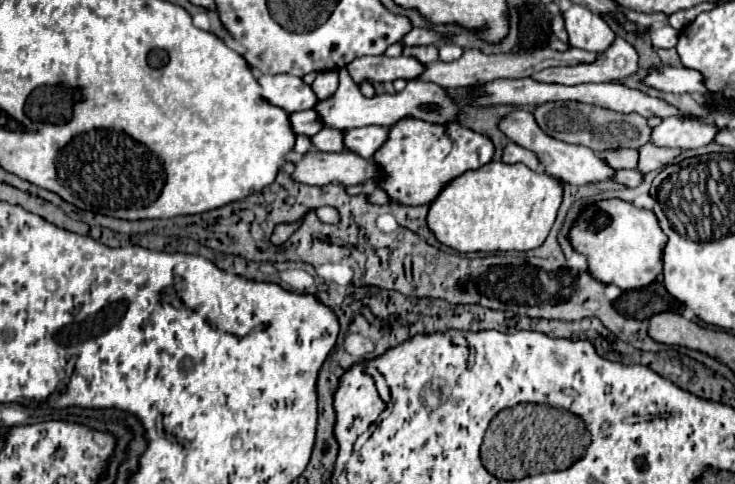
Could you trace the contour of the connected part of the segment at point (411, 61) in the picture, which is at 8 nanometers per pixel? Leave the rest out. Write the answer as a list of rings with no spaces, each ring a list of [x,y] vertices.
[[[386,55],[363,56],[354,59],[352,63],[346,65],[350,71],[352,79],[356,83],[362,81],[394,81],[394,79],[418,79],[424,71],[426,65],[422,65],[414,57],[405,57],[403,55],[392,59]]]

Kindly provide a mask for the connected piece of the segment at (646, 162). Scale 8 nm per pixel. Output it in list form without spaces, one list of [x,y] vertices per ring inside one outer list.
[[[646,143],[640,149],[640,161],[638,161],[638,169],[642,173],[650,173],[650,171],[662,171],[666,165],[670,165],[676,157],[680,155],[680,149],[666,149],[666,147],[658,147],[654,143]]]

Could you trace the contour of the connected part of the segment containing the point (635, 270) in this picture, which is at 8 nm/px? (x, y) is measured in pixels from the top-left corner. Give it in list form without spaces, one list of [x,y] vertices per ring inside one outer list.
[[[620,199],[598,201],[584,209],[574,229],[570,231],[572,245],[586,255],[594,279],[622,289],[640,289],[650,285],[662,273],[662,251],[668,237],[662,233],[658,219],[648,209],[638,209]]]

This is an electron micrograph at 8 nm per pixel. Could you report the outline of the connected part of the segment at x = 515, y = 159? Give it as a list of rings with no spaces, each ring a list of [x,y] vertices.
[[[508,143],[506,149],[504,149],[504,155],[502,155],[502,161],[504,163],[524,163],[526,167],[530,169],[536,169],[540,165],[538,157],[530,151],[530,149],[524,149],[522,145],[518,143]]]

